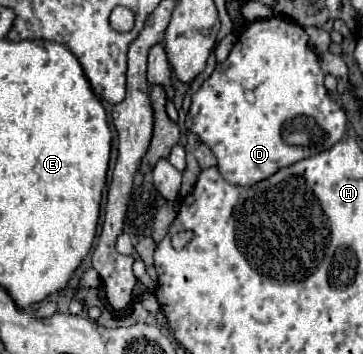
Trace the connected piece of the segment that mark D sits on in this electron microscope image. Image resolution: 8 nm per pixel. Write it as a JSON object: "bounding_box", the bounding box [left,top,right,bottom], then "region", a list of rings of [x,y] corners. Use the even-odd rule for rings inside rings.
{"bounding_box":[186,18,346,186],"region":[[[282,18],[256,20],[240,34],[230,56],[222,64],[216,64],[210,78],[192,96],[186,126],[210,146],[218,160],[220,174],[230,184],[252,186],[284,166],[332,148],[344,138],[346,112],[340,108],[338,100],[330,96],[324,86],[324,76],[302,26]]]}

